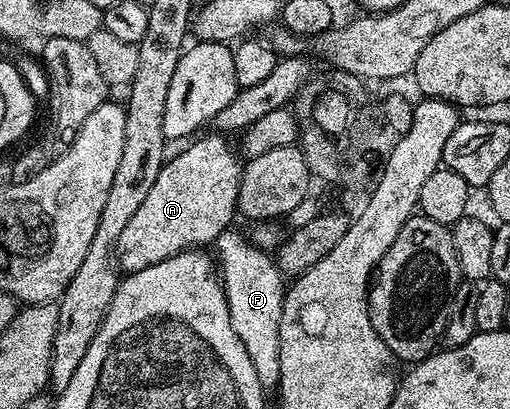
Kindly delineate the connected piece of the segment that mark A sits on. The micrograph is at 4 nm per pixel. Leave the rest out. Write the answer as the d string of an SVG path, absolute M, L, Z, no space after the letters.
M213 135L187 143L183 152L173 153L163 164L148 198L132 214L118 239L116 259L123 273L148 270L148 266L156 266L169 256L213 245L217 236L234 224L244 164L225 135Z

